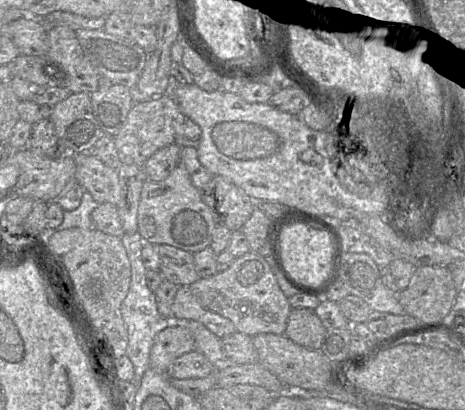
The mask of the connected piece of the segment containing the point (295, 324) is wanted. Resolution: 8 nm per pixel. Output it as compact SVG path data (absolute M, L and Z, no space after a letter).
M293 308L284 335L308 349L320 350L326 328L314 310Z

